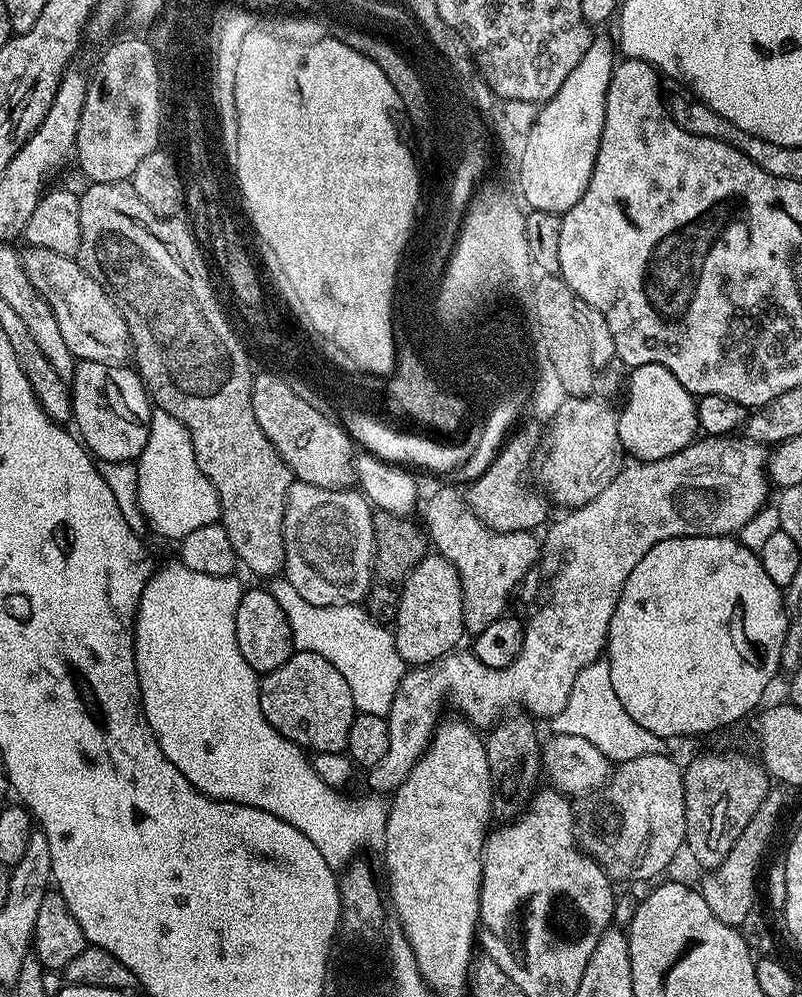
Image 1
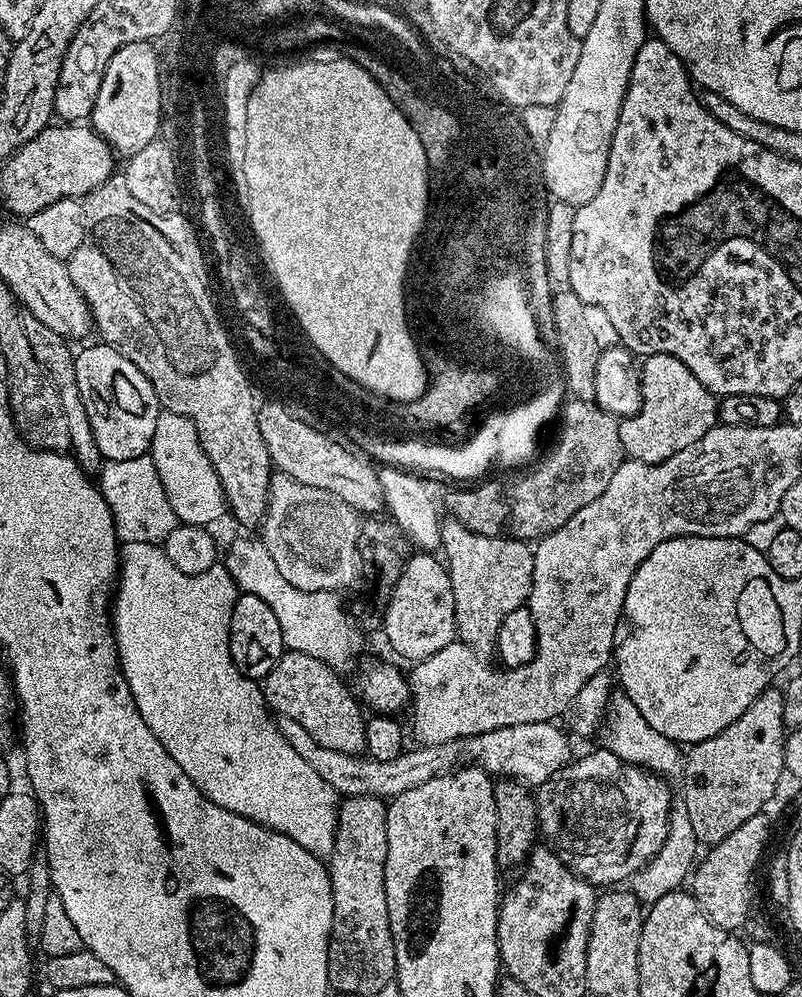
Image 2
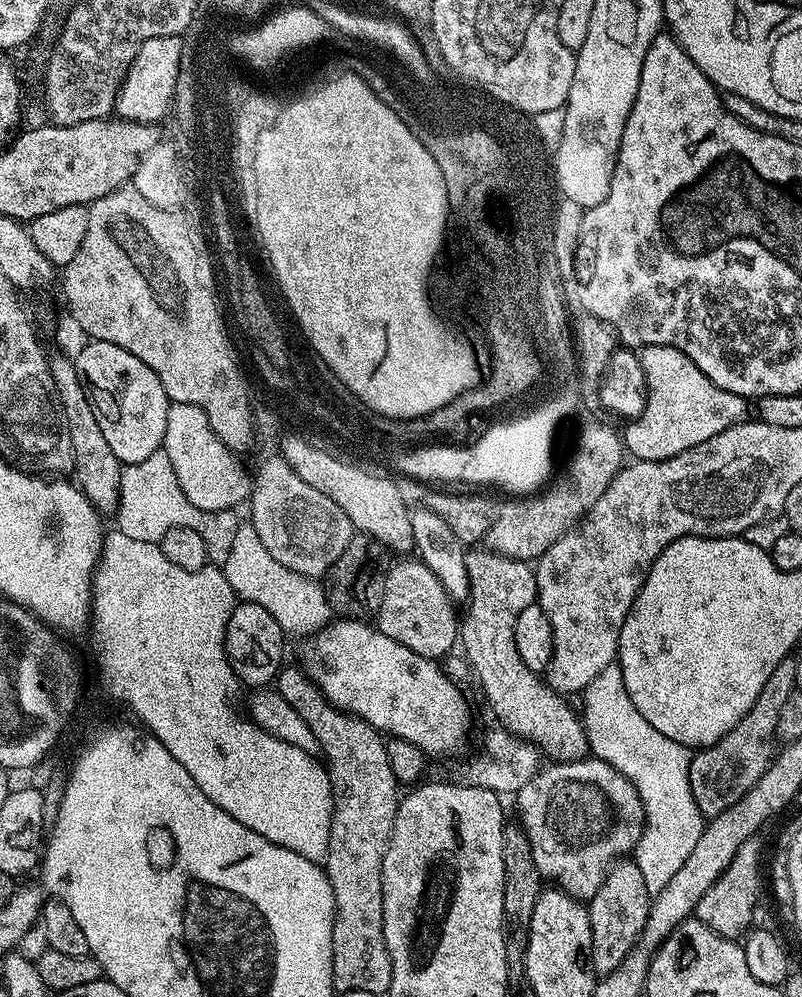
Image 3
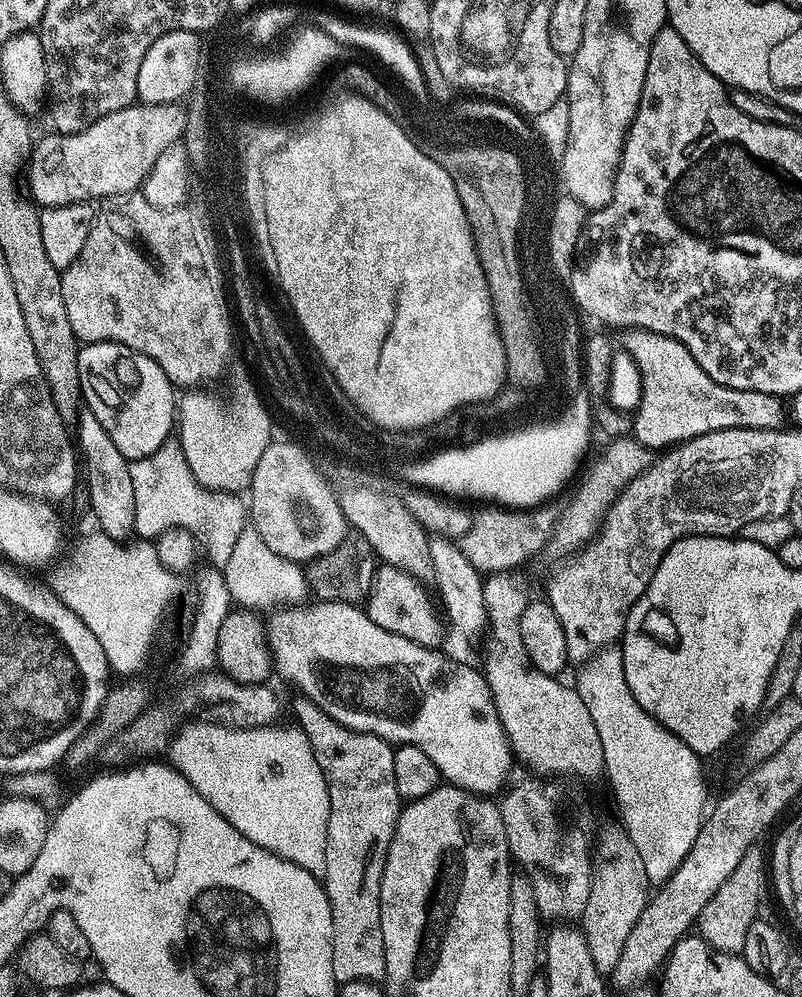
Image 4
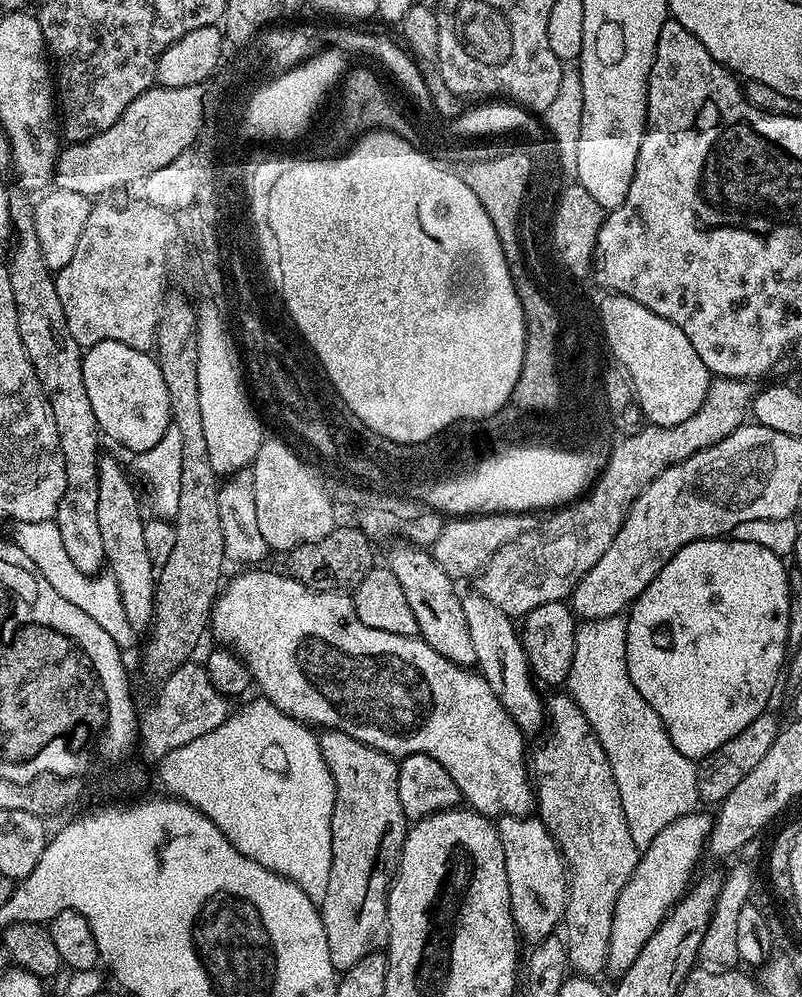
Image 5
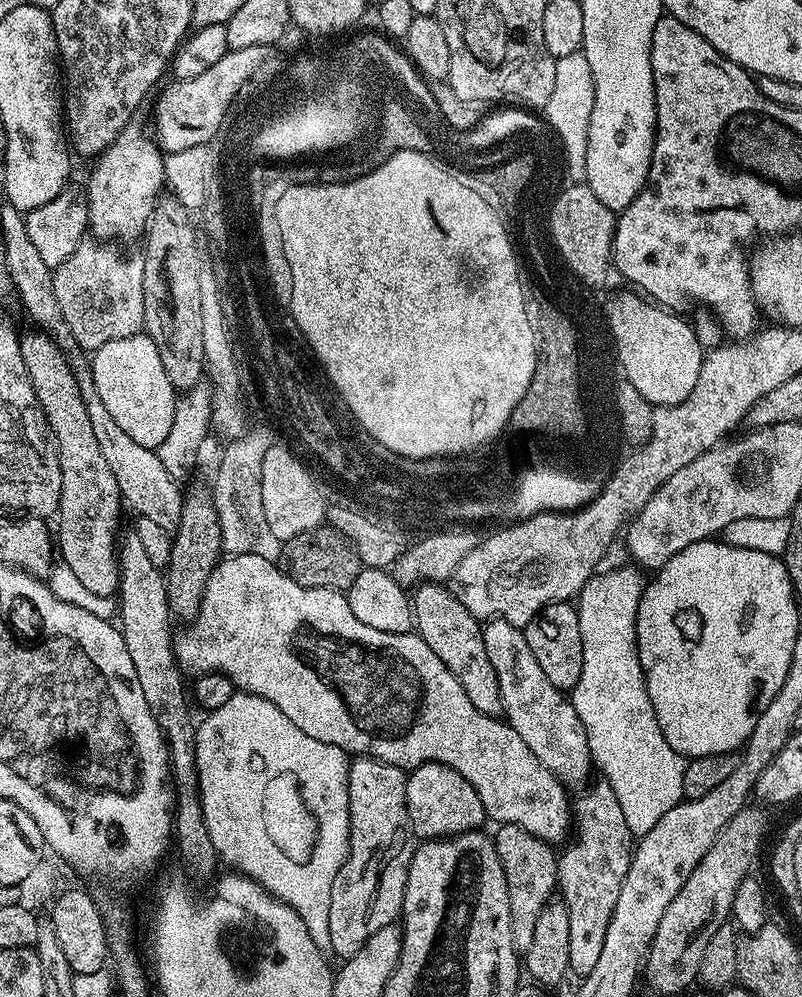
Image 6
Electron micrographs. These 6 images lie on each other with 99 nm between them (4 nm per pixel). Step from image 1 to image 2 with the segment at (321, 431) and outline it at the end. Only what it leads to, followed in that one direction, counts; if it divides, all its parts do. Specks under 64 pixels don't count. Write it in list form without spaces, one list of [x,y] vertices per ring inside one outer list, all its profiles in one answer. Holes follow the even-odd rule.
[[[261,403],[258,408],[258,430],[262,430],[273,465],[290,478],[306,482],[306,486],[318,486],[318,490],[326,490],[342,498],[342,502],[349,504],[358,514],[383,513],[386,505],[379,471],[375,467],[372,469],[365,457],[338,446],[338,442],[314,430],[314,426],[306,426],[306,422],[293,416],[283,403],[280,404]]]

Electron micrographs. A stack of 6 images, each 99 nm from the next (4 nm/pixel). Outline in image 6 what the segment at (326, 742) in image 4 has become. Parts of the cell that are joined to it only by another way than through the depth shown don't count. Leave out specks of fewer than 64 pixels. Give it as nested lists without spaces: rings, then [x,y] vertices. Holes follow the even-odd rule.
[[[356,756],[348,766],[348,856],[340,864],[338,874],[330,886],[330,918],[328,919],[327,947],[339,958],[358,954],[366,946],[370,934],[378,934],[382,926],[393,923],[404,906],[406,878],[412,855],[418,847],[418,837],[410,826],[406,810],[405,769],[373,760],[370,756]]]

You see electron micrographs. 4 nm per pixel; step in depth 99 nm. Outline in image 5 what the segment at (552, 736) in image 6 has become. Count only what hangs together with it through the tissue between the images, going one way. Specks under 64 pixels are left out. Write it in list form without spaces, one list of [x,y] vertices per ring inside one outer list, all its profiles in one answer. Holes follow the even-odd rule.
[[[475,590],[469,592],[469,596],[461,595],[460,601],[462,612],[466,614],[466,626],[470,629],[470,638],[474,641],[478,671],[490,686],[490,690],[494,690],[498,702],[502,702],[510,718],[514,718],[521,732],[539,733],[546,724],[546,704],[542,696],[540,700],[539,694],[536,693],[537,685],[534,683],[532,667],[528,664],[524,646],[520,642],[517,625],[512,625],[515,624],[513,617],[498,610],[498,606],[490,602],[490,598],[480,595]]]

